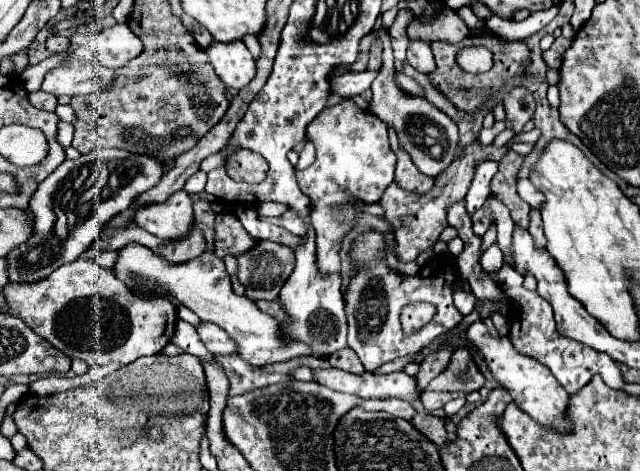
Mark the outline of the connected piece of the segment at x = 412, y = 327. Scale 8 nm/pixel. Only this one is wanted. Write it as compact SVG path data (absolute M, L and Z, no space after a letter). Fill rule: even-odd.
M414 304L414 306L406 306L406 310L402 310L402 328L406 334L414 334L418 332L422 326L426 326L430 320L434 318L434 306L426 306L426 304Z

